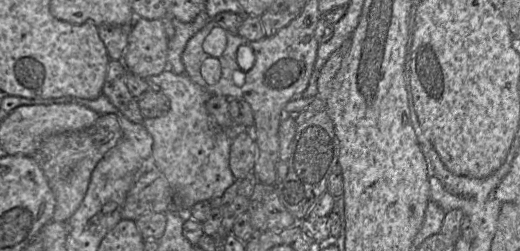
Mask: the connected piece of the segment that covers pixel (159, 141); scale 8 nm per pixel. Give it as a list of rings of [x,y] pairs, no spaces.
[[[170,69],[156,76],[145,78],[149,88],[155,92],[162,91],[170,101],[166,113],[153,119],[144,119],[142,125],[153,138],[151,165],[159,169],[167,178],[173,190],[173,207],[184,214],[200,201],[217,202],[236,179],[230,169],[230,149],[233,135],[221,128],[206,109],[210,95],[186,74],[176,74]]]

